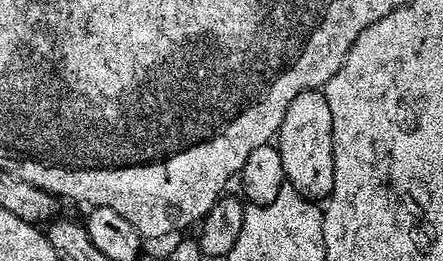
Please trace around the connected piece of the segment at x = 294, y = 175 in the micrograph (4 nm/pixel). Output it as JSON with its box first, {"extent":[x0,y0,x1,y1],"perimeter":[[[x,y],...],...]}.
{"extent":[278,91,334,202],"perimeter":[[[323,91],[303,92],[290,102],[278,133],[278,151],[287,183],[313,202],[327,201],[334,186],[334,118]]]}

